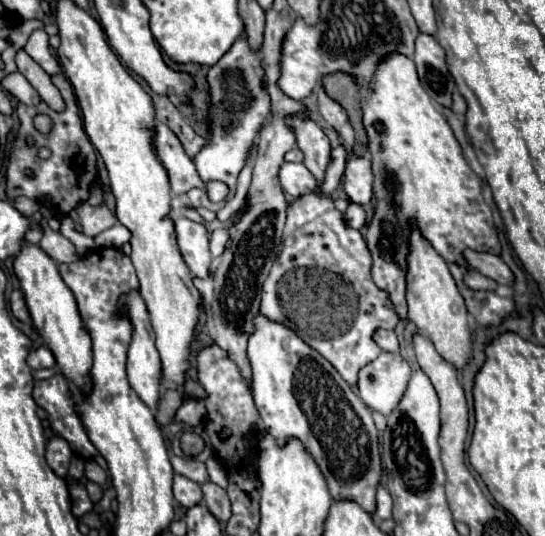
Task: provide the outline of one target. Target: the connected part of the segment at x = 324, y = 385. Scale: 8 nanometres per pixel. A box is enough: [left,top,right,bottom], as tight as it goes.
[247,313,381,513]

